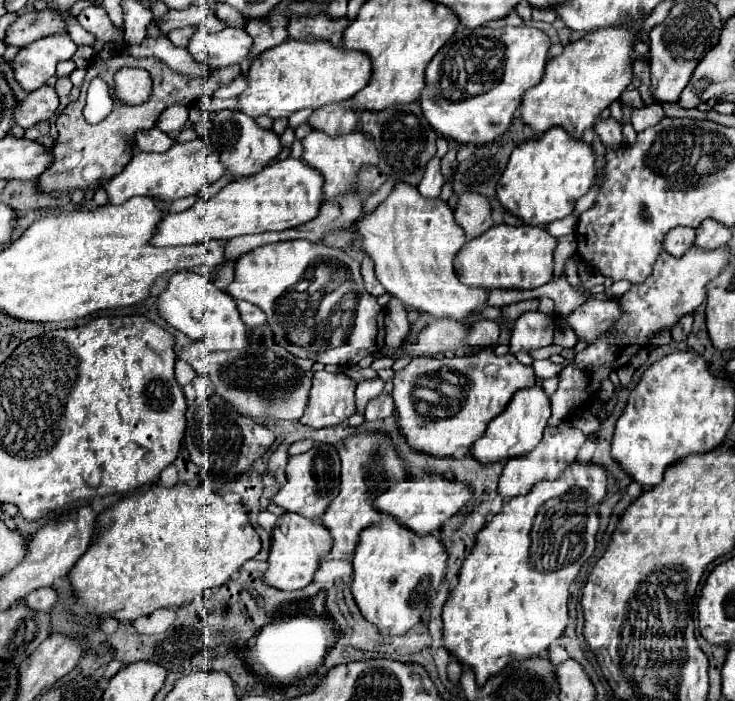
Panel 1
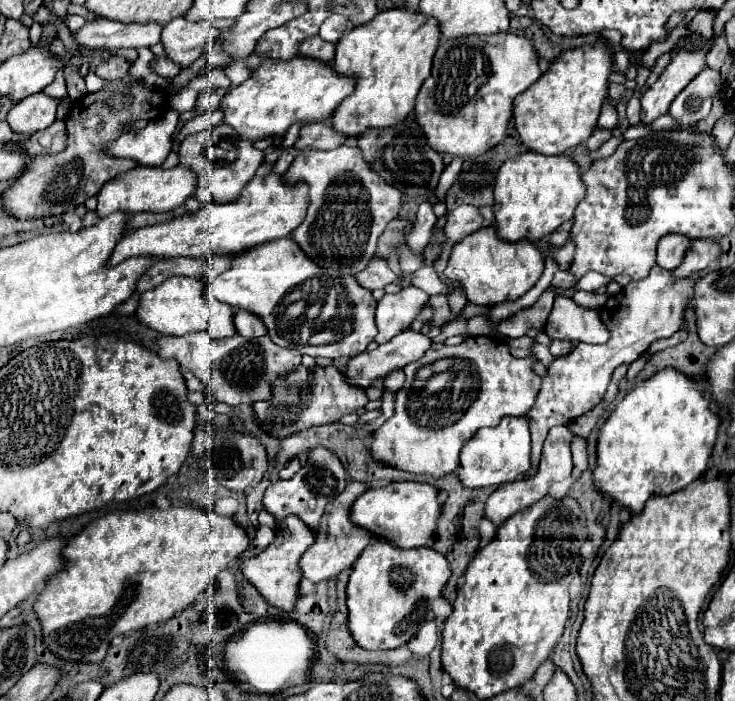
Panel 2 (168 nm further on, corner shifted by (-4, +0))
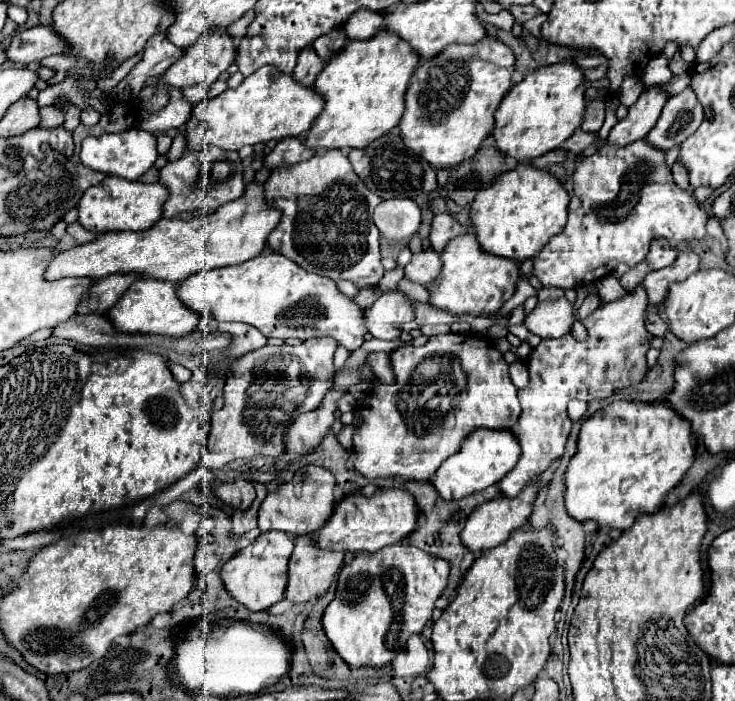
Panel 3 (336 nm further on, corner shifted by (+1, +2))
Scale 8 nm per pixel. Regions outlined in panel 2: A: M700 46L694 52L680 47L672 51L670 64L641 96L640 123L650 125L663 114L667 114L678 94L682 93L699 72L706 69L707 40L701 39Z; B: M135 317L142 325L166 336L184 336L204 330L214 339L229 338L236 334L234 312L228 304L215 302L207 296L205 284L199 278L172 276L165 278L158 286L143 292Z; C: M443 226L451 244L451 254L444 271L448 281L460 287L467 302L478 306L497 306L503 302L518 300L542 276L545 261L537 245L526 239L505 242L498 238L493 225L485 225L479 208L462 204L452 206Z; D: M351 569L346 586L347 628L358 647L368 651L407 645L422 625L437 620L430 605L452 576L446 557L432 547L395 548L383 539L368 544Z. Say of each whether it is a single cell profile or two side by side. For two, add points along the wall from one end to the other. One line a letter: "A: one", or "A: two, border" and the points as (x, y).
A: one
B: one
C: two, border (484, 224), (468, 234), (451, 245)
D: one

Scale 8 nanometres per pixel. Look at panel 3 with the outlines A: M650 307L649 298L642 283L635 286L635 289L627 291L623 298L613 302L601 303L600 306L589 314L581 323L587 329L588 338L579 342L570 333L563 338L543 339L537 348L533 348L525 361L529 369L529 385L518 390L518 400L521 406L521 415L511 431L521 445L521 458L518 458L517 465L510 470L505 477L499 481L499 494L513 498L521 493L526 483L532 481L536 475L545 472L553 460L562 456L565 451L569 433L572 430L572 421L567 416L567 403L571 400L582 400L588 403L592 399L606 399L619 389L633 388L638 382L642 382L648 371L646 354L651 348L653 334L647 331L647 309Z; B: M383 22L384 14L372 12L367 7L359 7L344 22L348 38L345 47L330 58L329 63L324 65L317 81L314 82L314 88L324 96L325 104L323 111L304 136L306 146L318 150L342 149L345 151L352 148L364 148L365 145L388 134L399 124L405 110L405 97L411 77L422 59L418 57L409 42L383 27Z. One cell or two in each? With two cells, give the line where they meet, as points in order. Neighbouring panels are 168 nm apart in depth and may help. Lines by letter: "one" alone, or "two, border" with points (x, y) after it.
A: one
B: two, border (382, 27), (371, 37), (348, 39)

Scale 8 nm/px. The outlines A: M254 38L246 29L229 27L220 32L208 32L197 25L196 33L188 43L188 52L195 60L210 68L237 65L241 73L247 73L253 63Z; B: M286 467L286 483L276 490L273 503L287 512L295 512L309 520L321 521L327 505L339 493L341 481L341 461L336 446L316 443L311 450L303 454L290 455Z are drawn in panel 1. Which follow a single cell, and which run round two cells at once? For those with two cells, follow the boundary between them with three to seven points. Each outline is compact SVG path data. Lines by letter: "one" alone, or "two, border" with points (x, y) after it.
A: one
B: one

